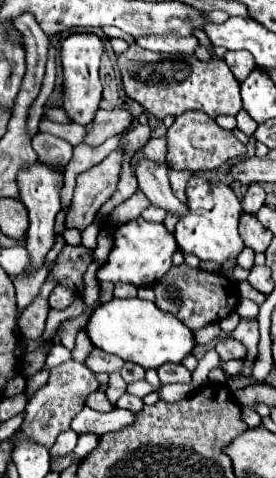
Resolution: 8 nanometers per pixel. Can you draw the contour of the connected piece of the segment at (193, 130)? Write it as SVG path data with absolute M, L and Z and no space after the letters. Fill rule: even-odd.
M186 111L180 117L176 117L174 125L166 131L166 147L166 165L176 171L188 169L192 173L218 169L224 163L244 159L246 155L246 147L236 139L236 135L232 131L218 127L218 123L202 111Z

